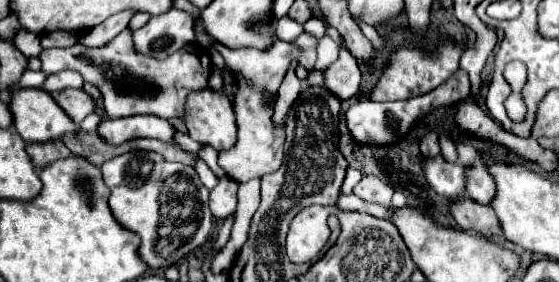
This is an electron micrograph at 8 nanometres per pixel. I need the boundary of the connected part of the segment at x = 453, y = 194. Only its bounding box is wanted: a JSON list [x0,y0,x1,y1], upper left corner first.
[424,156,466,202]

